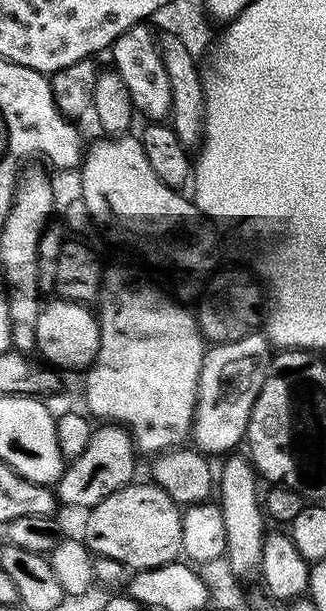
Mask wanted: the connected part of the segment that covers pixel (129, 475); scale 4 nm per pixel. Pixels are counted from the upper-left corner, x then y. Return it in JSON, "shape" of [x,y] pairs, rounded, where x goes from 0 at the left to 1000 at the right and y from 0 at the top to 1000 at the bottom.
{"shape":[[[313,694],[282,707],[282,720],[270,720],[270,733],[239,750],[212,751],[193,768],[187,782],[172,791],[172,807],[181,823],[199,828],[255,828],[273,831],[307,825],[344,805],[402,794],[411,777],[411,714],[380,697],[359,694]]]}

